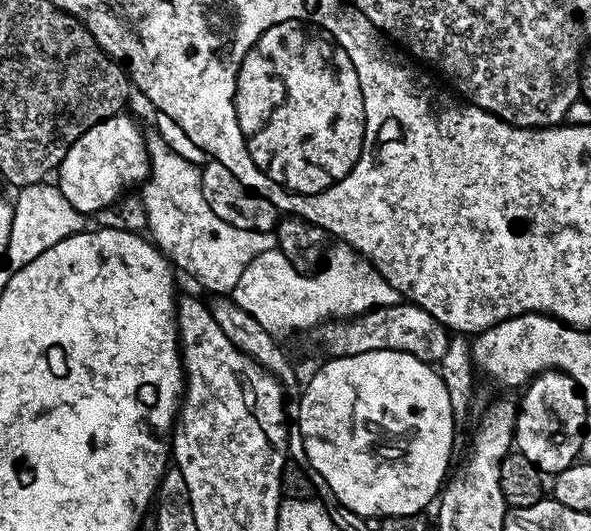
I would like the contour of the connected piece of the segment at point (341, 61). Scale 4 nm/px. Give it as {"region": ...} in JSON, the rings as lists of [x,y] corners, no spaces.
{"region":[[[303,19],[282,21],[278,25],[266,29],[266,33],[262,33],[262,37],[258,37],[258,41],[246,53],[236,78],[236,120],[242,129],[242,137],[246,141],[250,157],[254,157],[254,165],[258,165],[258,169],[262,169],[262,173],[266,173],[266,177],[270,177],[270,181],[282,185],[288,191],[295,191],[297,195],[313,195],[319,191],[325,191],[330,185],[334,185],[339,179],[346,177],[350,173],[350,169],[354,169],[364,148],[366,109],[362,101],[362,85],[358,85],[358,73],[354,69],[346,49],[339,47],[332,36],[321,31],[319,27],[306,25]]]}

